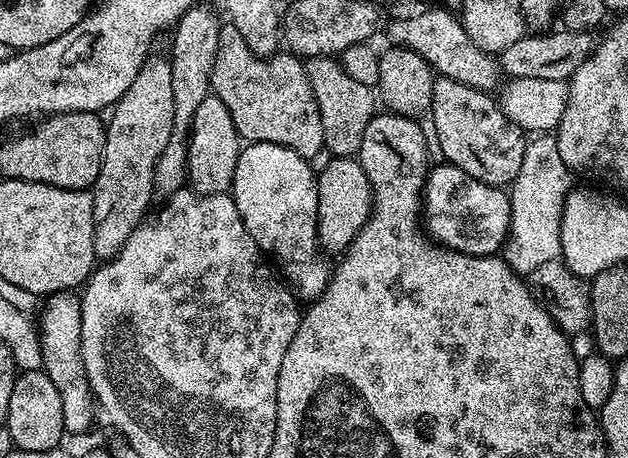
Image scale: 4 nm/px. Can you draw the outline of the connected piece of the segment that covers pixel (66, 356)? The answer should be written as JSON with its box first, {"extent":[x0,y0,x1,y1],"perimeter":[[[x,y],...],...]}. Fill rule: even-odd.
{"extent":[36,292,96,433],"perimeter":[[[73,292],[52,293],[45,298],[42,318],[37,318],[36,328],[42,338],[42,372],[52,379],[60,395],[60,407],[64,407],[66,433],[86,433],[94,421],[96,402],[90,389],[90,380],[84,371],[84,355],[80,351],[81,300]]]}

